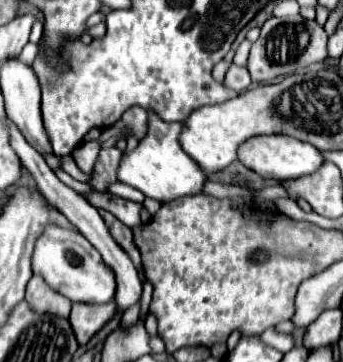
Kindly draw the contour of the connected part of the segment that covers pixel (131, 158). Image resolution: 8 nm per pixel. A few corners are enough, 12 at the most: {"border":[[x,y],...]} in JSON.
{"border":[[147,110],[149,130],[117,180],[161,202],[205,176],[177,144],[181,122]]}

